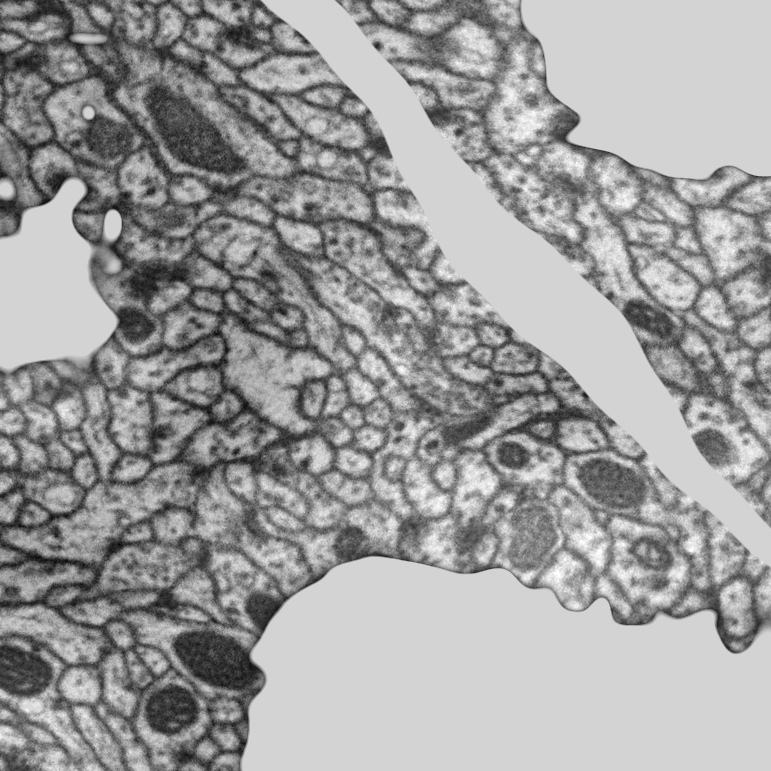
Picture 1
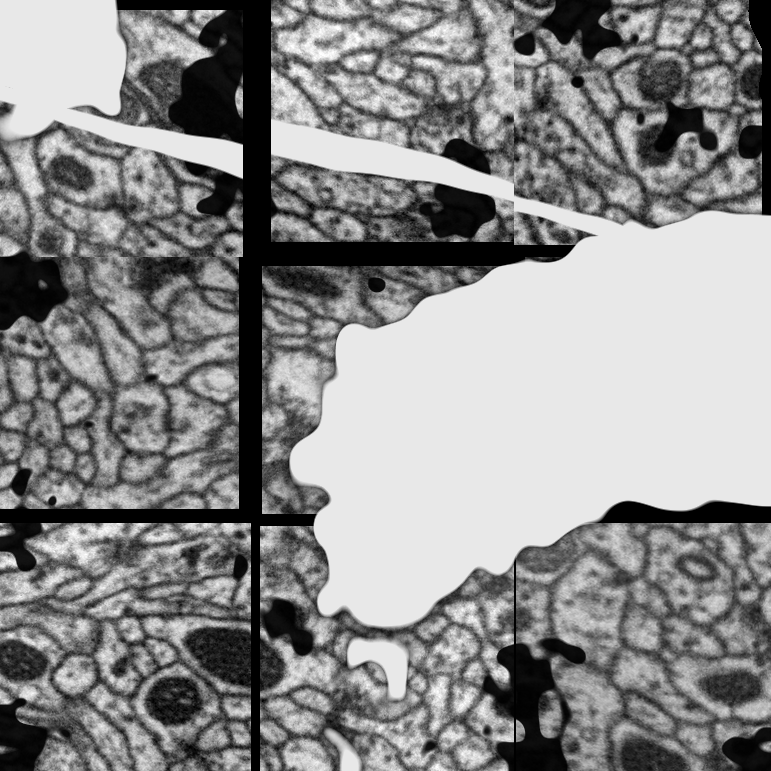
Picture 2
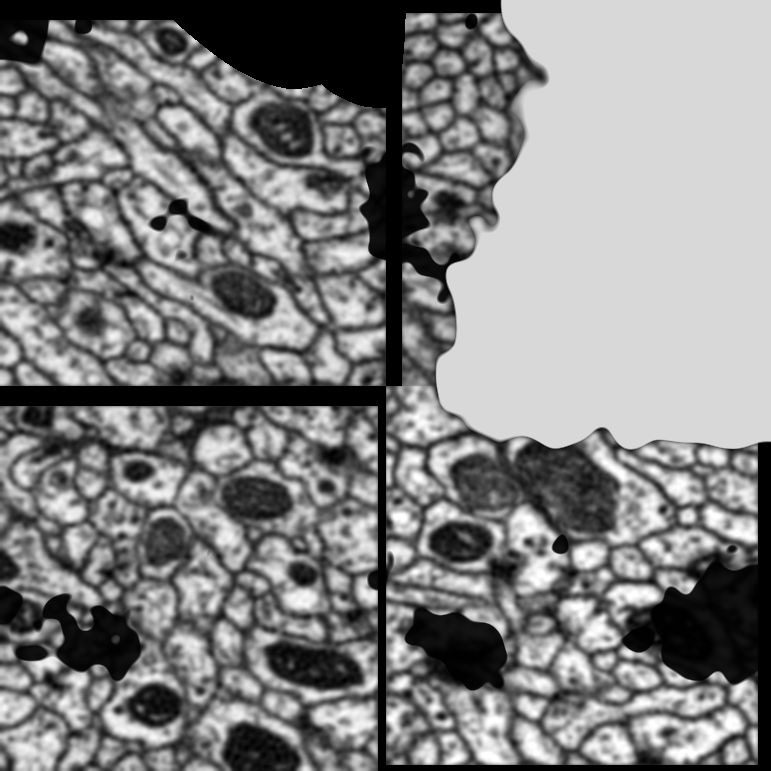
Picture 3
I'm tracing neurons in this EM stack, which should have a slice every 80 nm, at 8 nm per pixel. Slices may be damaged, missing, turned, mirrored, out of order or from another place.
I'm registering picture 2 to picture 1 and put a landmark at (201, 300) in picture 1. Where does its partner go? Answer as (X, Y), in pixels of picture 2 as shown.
(211, 299)

